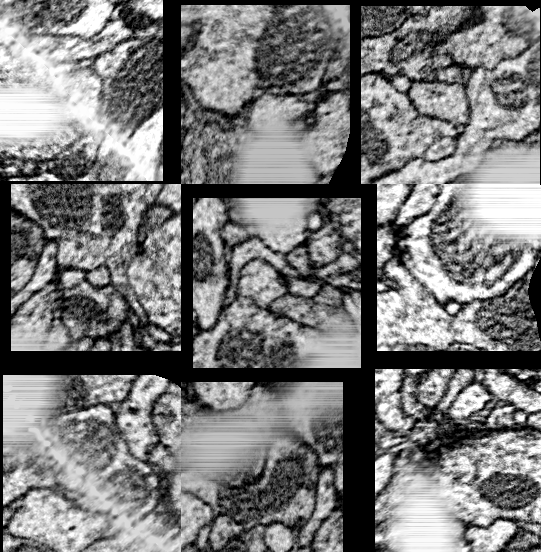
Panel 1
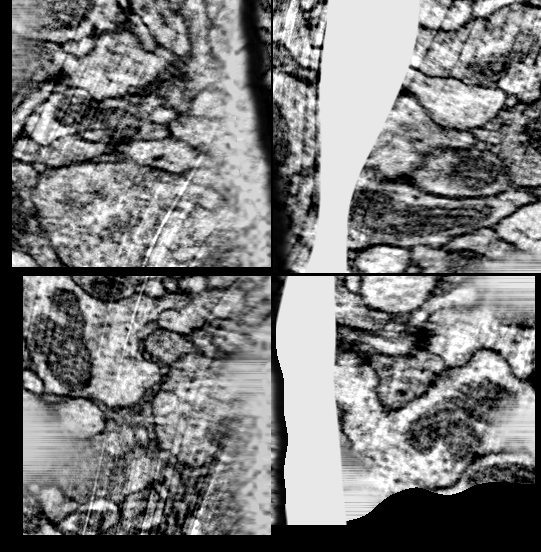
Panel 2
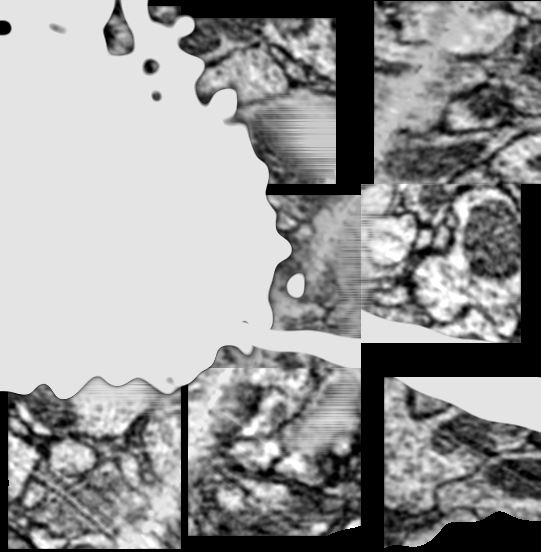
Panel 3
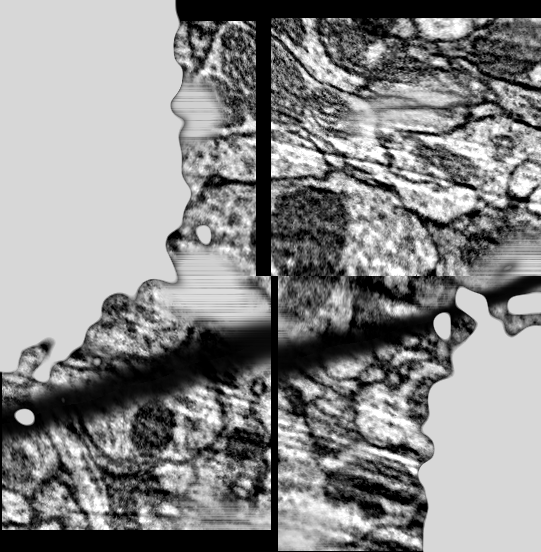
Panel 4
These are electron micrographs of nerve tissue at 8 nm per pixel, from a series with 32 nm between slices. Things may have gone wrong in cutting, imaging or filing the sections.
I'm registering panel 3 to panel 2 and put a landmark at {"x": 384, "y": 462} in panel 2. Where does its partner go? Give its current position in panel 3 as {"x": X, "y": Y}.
{"x": 408, "y": 466}

